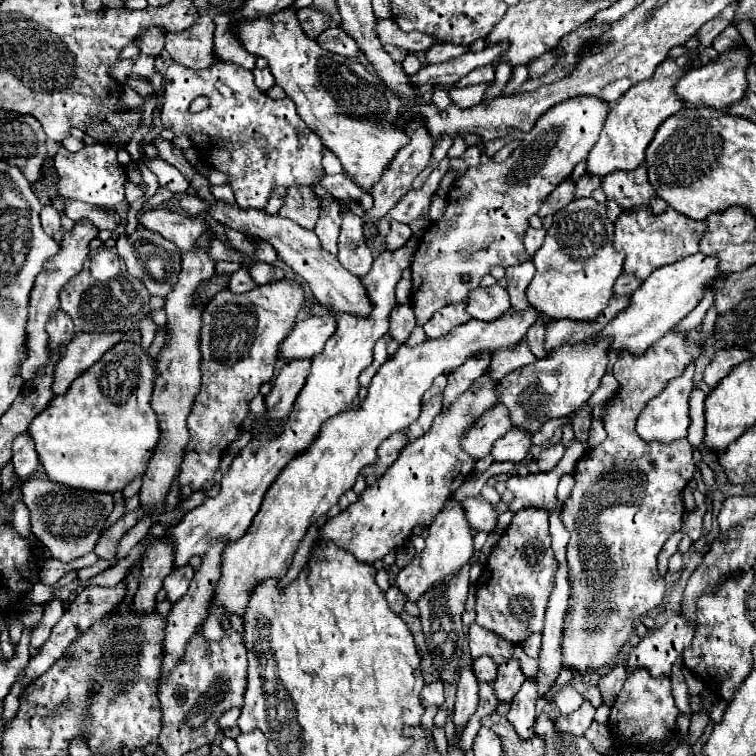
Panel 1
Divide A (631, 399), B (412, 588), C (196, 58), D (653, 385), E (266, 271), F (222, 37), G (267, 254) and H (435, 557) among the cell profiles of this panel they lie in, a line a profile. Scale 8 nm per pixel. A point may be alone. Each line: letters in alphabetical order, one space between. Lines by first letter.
A D
B H
C
E
F
G

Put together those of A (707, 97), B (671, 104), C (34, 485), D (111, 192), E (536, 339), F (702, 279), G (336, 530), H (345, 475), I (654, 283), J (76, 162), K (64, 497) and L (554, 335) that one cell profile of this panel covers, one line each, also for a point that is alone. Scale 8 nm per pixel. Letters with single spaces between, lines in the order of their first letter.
A
B
C K
D J
E
F I
G
H
L

